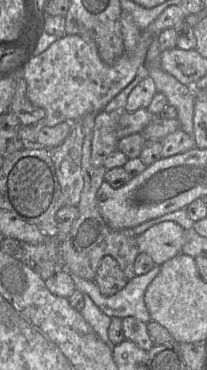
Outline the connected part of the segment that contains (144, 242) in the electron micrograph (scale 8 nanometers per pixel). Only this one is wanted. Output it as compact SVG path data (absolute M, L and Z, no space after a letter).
M174 222L155 224L137 236L138 248L160 266L182 253L185 233L186 230Z

